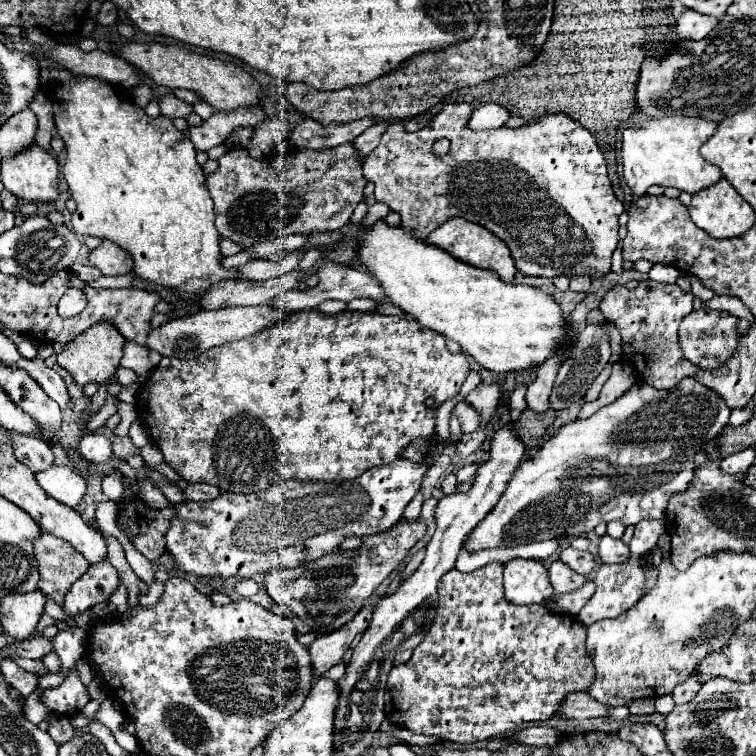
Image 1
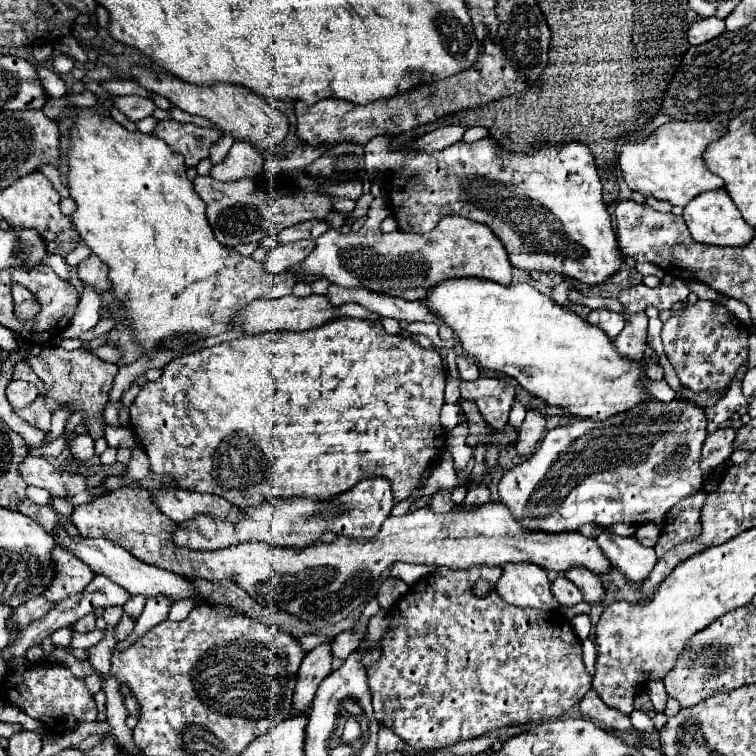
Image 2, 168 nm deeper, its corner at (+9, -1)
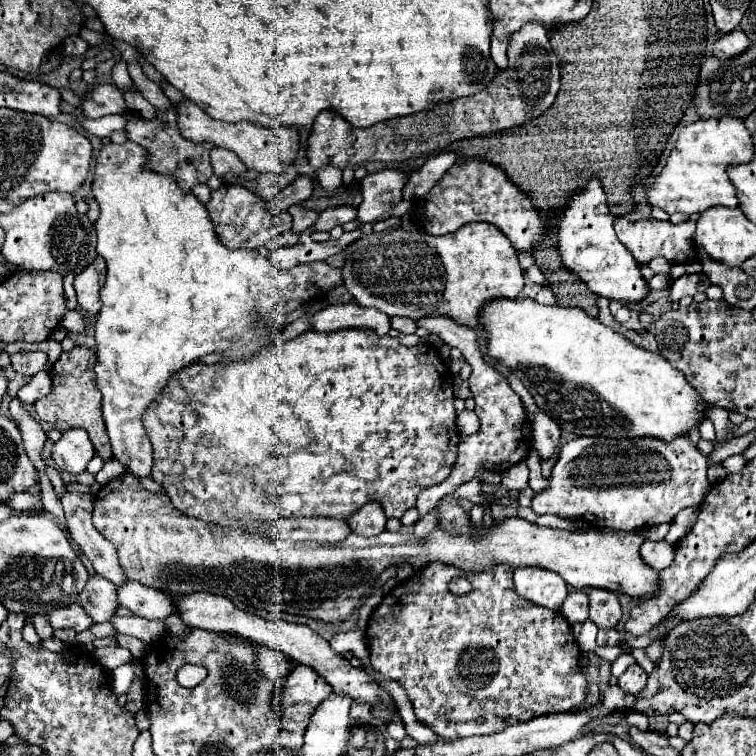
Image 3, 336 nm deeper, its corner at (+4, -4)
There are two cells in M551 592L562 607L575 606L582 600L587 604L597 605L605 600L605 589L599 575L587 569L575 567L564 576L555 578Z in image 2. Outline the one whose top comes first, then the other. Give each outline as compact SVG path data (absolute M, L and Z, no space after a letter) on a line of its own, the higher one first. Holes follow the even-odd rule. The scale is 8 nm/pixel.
M575 567L575 569L569 569L564 576L577 586L580 594L582 594L583 601L587 604L597 605L605 600L606 591L599 575L592 574L587 569Z
M559 576L553 580L551 592L562 607L572 607L583 600L582 594L580 594L577 586L571 580L568 580L566 576Z

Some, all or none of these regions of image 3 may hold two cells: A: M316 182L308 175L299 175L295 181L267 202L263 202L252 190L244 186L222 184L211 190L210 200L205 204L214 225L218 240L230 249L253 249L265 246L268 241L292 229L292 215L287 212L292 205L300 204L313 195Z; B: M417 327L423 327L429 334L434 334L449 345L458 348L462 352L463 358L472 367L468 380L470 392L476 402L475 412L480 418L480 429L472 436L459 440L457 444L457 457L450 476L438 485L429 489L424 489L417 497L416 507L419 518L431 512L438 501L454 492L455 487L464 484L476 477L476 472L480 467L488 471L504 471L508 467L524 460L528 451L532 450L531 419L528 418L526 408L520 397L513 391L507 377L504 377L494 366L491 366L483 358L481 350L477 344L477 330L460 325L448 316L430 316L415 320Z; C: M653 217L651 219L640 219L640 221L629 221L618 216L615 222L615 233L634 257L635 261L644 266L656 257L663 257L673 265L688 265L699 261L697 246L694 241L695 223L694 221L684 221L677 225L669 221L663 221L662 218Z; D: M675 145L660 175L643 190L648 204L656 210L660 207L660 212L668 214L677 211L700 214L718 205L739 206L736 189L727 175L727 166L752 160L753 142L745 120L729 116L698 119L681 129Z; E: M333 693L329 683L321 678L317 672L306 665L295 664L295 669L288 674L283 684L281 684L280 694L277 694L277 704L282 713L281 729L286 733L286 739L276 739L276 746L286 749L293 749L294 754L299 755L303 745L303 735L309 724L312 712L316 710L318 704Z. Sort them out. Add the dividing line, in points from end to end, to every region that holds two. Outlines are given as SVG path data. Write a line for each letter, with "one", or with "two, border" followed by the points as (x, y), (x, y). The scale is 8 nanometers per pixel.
A: two, border (267, 202), (266, 207), (273, 214), (281, 210), (286, 211)
B: one
C: one
D: one
E: one

